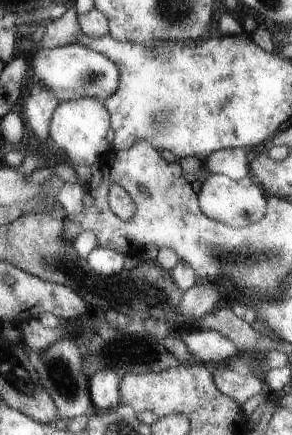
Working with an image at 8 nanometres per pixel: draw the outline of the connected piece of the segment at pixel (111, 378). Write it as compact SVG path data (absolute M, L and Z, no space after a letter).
M99 368L89 378L89 398L93 412L103 412L119 402L119 382L121 376L113 368Z

